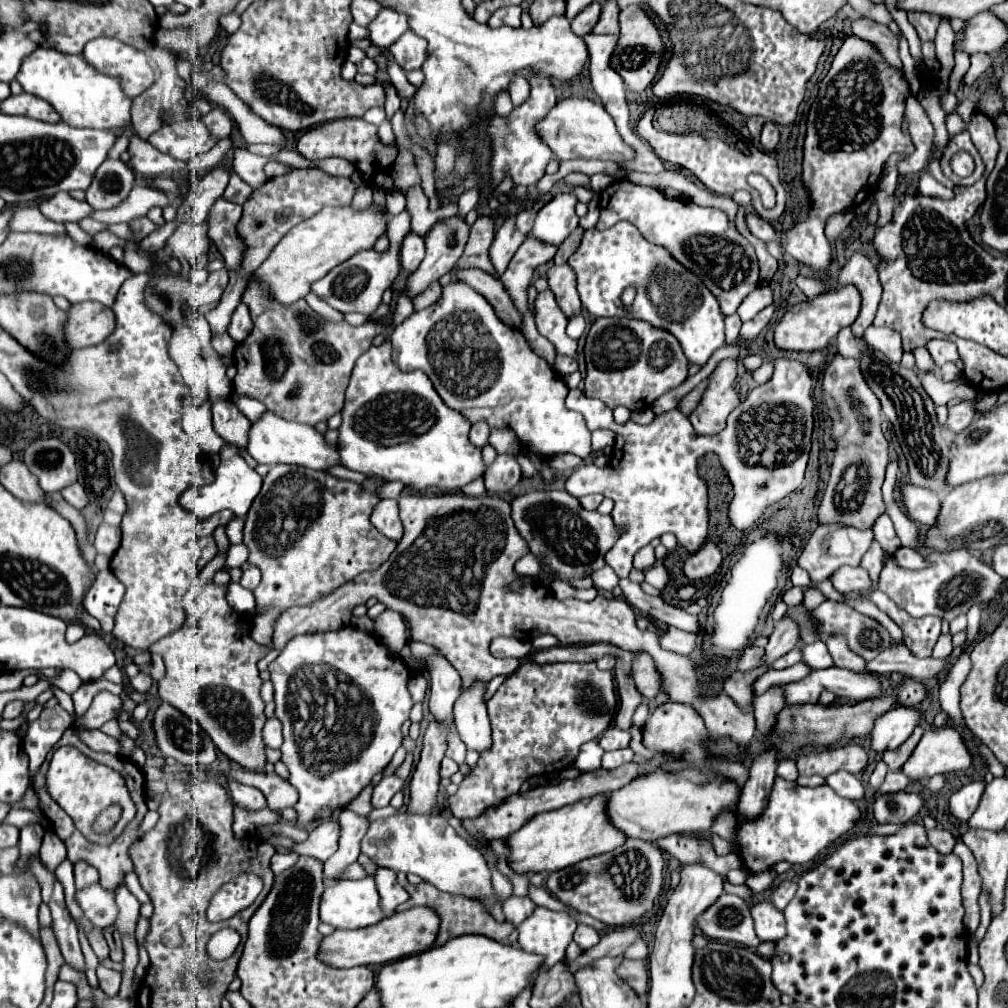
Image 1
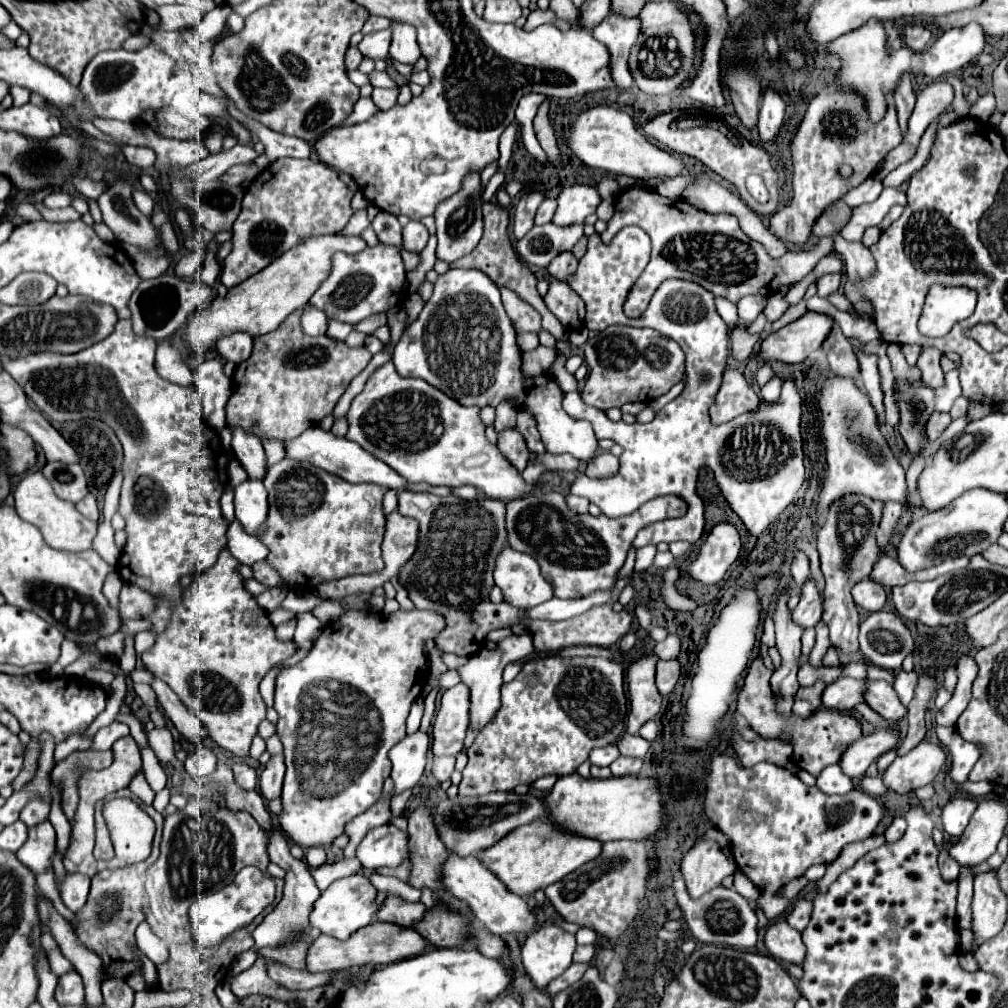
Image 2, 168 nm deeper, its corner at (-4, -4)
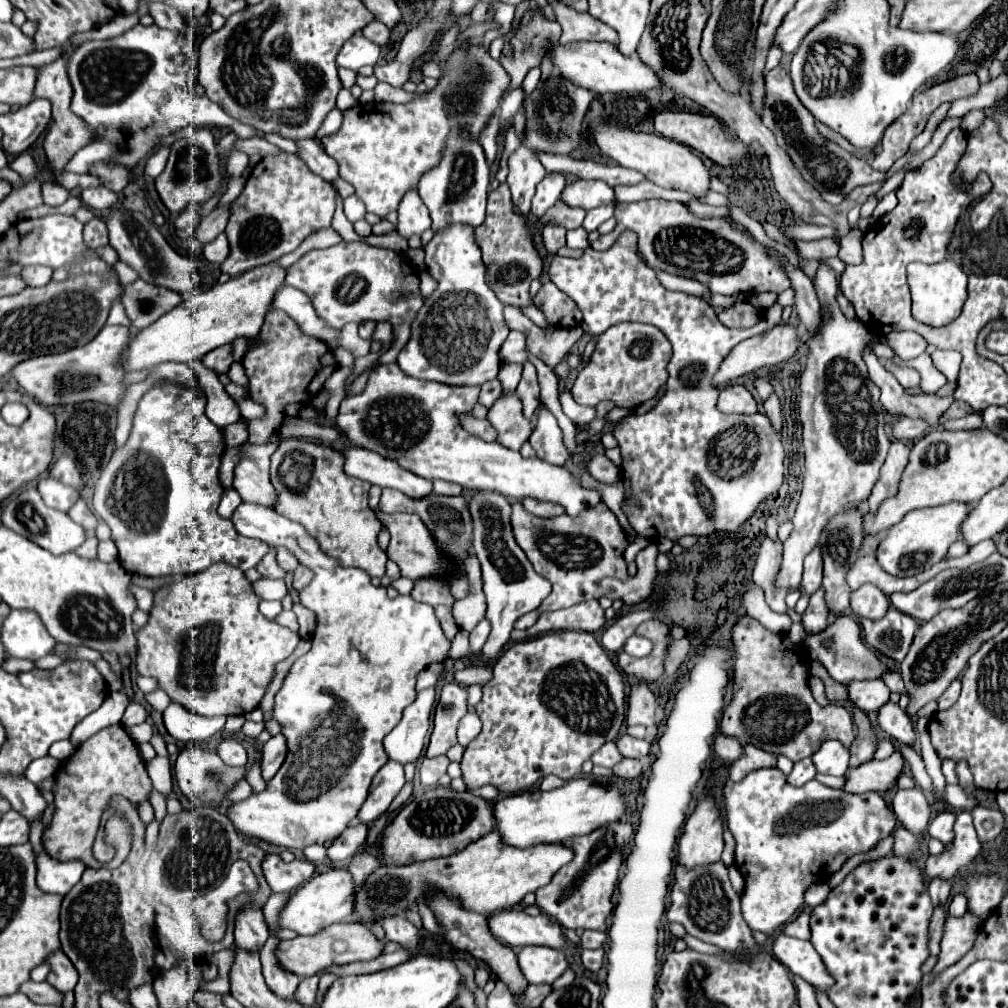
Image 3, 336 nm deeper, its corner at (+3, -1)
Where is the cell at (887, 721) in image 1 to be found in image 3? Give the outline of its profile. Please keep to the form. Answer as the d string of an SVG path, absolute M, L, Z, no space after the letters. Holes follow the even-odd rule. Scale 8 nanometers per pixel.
M836 740L824 742L816 750L816 754L812 754L816 772L830 776L842 776L848 770L848 760L850 760L850 750Z

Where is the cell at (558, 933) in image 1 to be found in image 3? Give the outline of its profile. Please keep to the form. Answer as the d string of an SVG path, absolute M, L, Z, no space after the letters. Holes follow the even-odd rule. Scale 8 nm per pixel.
M526 946L518 954L518 964L530 984L552 984L568 968L568 960L560 950L544 946Z

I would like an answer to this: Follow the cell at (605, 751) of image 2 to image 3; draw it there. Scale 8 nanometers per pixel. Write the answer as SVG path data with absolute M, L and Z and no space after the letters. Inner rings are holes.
M614 742L604 744L604 746L592 756L592 762L594 762L596 766L604 766L604 768L612 768L612 766L616 766L620 760L622 760L622 754L618 752L618 748L616 748Z

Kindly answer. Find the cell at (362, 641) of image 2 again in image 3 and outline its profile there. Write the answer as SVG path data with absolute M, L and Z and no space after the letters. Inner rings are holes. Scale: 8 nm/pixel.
M242 502L234 516L232 516L232 522L234 522L234 528L238 534L242 536L248 536L248 538L258 538L262 542L266 542L268 546L284 546L288 548L296 560L302 564L302 566L308 566L312 572L314 572L314 578L312 582L300 590L300 592L308 592L304 594L304 606L310 608L314 614L316 614L316 630L312 634L312 647L308 654L300 656L294 666L290 668L290 674L286 676L284 680L284 686L280 688L280 692L276 694L276 706L274 706L274 718L282 724L282 734L288 738L288 756L282 764L282 768L276 772L276 776L266 784L266 790L258 792L258 794L252 794L250 798L242 800L242 802L234 802L228 806L226 810L226 816L230 818L230 822L236 826L236 830L246 836L246 838L252 838L252 840L262 840L262 842L268 842L268 844L274 844L274 846L282 846L282 848L288 848L288 850L302 850L310 844L324 844L326 840L332 840L336 836L340 836L350 820L354 820L358 816L358 810L360 806L364 804L366 800L366 794L368 794L368 786L372 782L372 778L376 776L376 772L388 762L388 756L384 754L384 746L382 746L382 740L386 734L390 734L390 730L400 722L402 718L402 710L414 702L416 698L416 676L420 670L424 670L428 664L434 664L434 662L442 662L442 660L448 660L448 652L450 652L450 642L448 638L444 638L444 632L442 632L442 626L440 626L440 620L436 618L434 610L428 606L428 604L422 604L422 602L416 602L412 596L396 596L394 600L388 598L386 594L386 588L384 586L374 586L370 582L370 576L364 574L364 570L360 568L342 568L334 558L326 556L318 542L304 530L304 526L276 514L276 510L272 508L266 508L266 506L258 506L258 504L246 504Z

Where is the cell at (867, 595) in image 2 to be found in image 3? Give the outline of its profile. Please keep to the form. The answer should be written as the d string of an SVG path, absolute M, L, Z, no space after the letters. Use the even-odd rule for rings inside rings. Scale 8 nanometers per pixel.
M864 584L856 592L852 592L850 608L858 618L880 620L880 618L884 618L886 610L890 608L890 600L880 588L876 588L872 584Z

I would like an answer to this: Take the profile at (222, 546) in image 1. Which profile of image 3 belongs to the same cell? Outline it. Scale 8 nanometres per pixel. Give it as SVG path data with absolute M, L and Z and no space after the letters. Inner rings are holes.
M224 562L212 564L204 572L184 576L182 580L160 588L154 594L154 606L146 626L136 632L138 672L156 678L172 702L178 702L200 716L236 716L252 712L260 706L268 684L274 678L276 664L286 660L300 642L296 632L264 618L258 604L260 598L252 590L252 582L246 574Z

